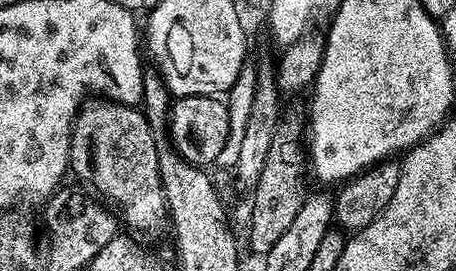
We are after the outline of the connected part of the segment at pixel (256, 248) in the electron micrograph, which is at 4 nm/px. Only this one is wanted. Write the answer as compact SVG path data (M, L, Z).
M295 121L286 125L287 122L278 130L275 147L269 151L269 159L265 159L265 171L261 171L261 179L257 179L257 187L250 194L251 222L247 225L247 245L258 255L265 255L276 245L277 239L281 239L281 234L290 227L297 211L301 211L303 206L305 190L302 173L303 169L305 173L305 157L300 145L301 125Z

